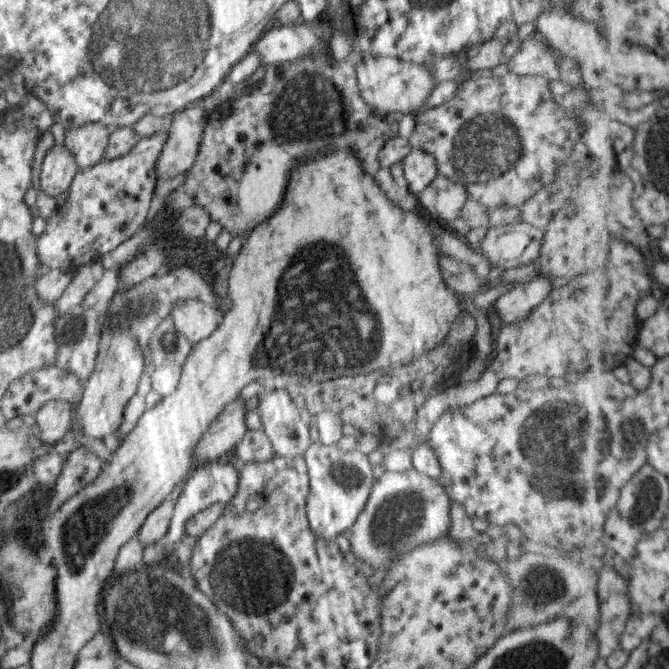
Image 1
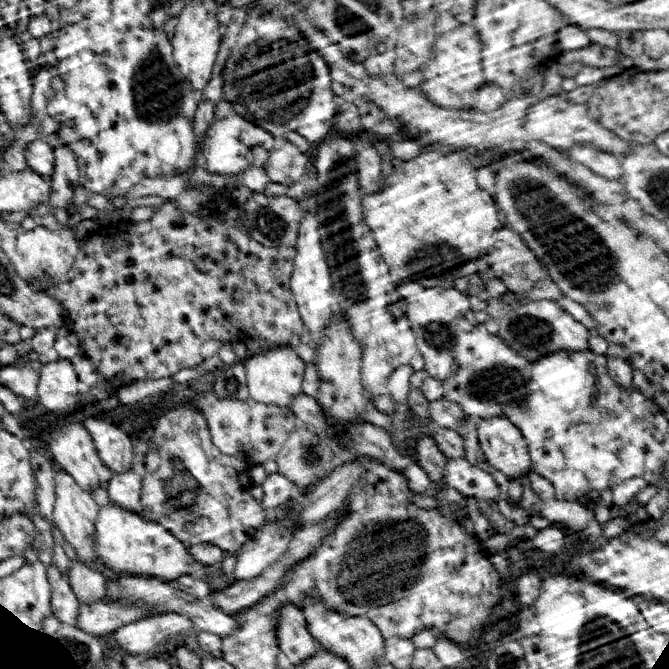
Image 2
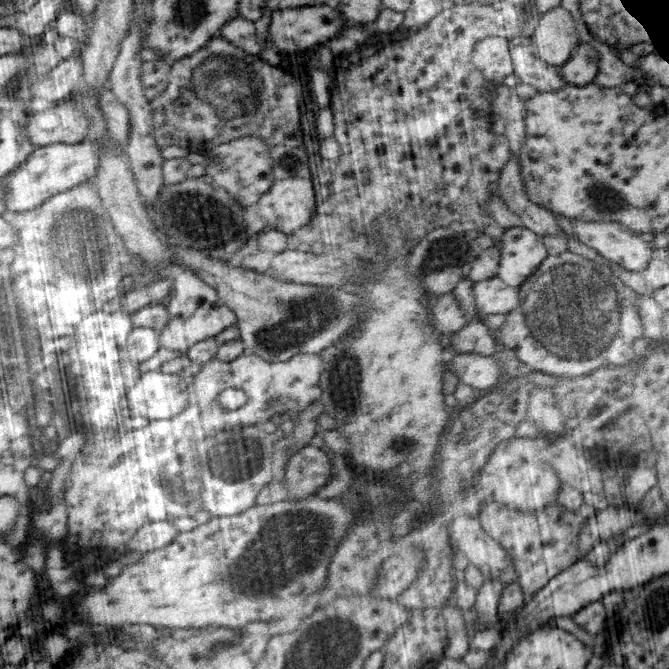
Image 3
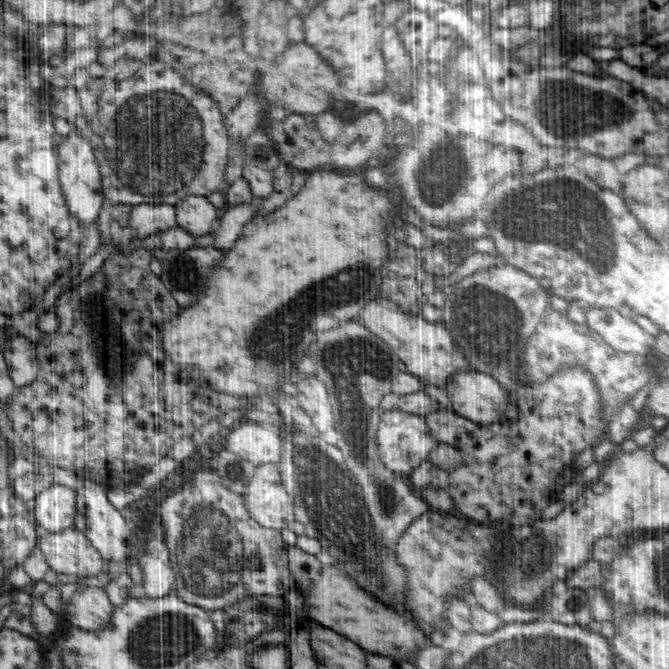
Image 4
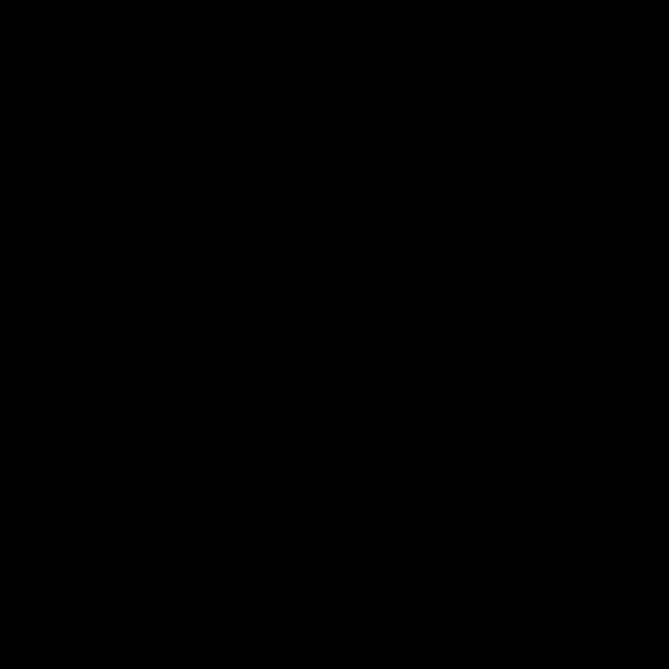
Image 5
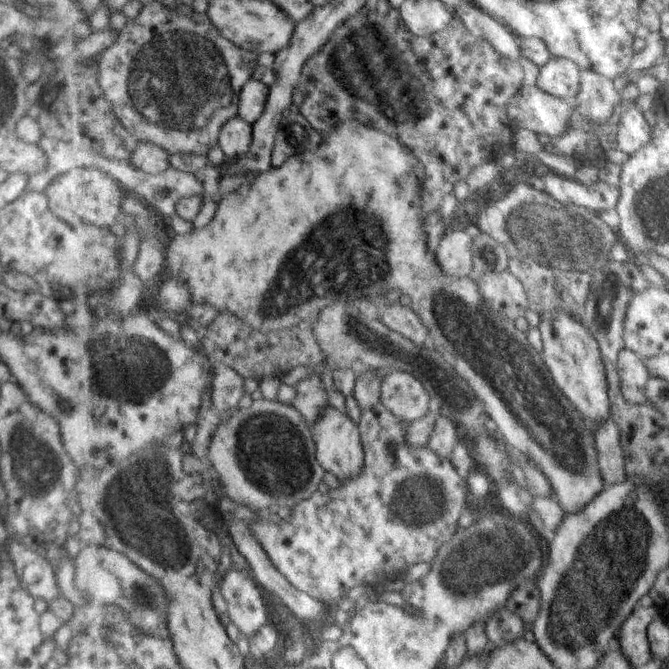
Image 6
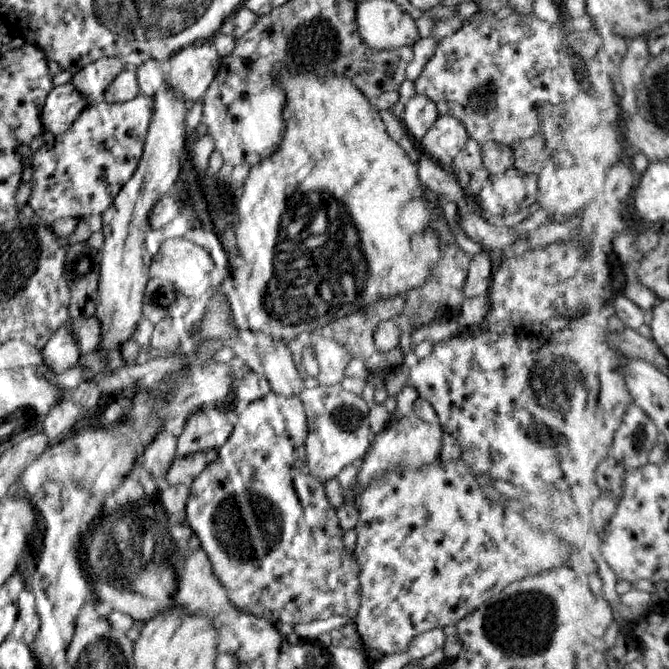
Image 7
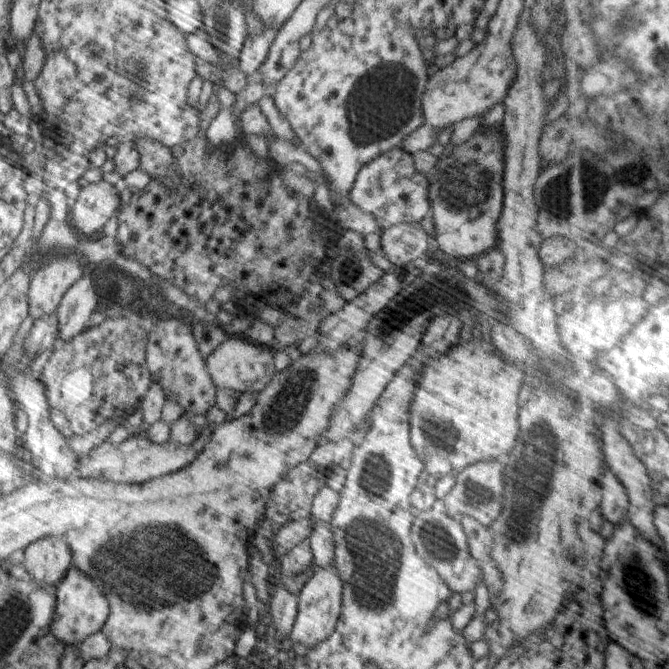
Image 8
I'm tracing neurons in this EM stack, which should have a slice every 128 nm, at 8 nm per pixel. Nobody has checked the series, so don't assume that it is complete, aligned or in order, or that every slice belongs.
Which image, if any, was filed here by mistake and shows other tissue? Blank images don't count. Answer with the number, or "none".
none

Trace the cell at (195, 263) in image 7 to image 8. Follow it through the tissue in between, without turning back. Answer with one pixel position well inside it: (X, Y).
(239, 365)

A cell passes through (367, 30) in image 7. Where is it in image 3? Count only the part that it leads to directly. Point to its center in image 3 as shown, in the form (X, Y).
(629, 251)

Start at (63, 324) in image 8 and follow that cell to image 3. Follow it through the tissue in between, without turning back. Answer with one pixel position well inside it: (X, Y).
(301, 29)

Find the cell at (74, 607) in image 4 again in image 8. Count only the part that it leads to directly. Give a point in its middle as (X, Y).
(6, 308)

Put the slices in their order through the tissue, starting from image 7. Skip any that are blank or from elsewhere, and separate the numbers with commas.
7, 1, 6, 4, 3, 2, 8

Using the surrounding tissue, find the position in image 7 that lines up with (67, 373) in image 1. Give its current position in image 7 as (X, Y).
(66, 323)

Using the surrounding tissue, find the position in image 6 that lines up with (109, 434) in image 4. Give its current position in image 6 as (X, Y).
(470, 116)

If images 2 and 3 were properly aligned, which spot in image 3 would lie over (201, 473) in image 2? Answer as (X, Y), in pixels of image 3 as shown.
(223, 108)

